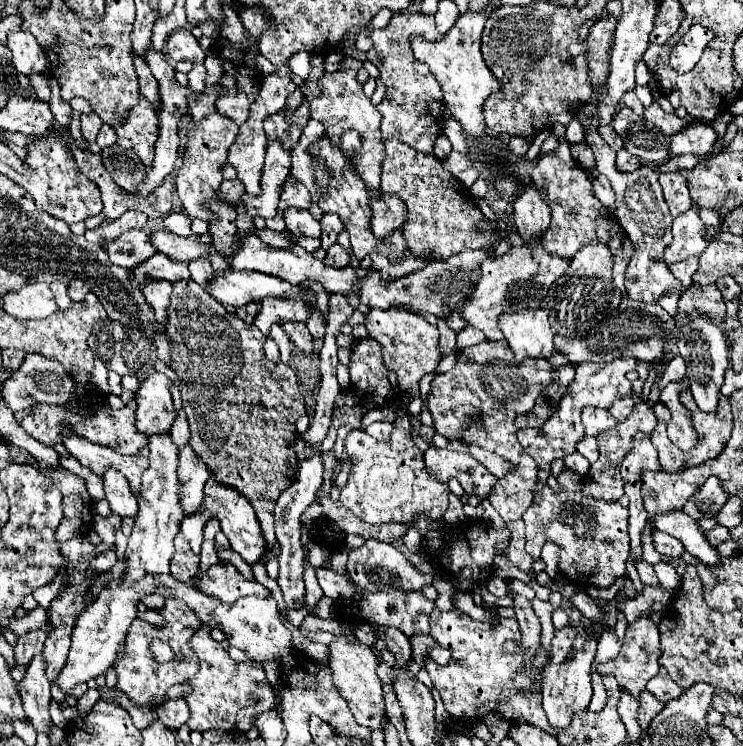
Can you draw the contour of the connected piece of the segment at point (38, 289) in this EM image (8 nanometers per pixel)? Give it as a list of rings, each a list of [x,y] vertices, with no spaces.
[[[45,282],[27,284],[23,290],[7,294],[7,298],[3,298],[3,310],[19,320],[43,320],[61,312],[49,284]]]

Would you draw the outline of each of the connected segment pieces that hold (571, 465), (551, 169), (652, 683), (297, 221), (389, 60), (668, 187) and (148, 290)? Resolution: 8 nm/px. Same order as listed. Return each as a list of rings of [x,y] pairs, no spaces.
[[[579,452],[569,454],[569,456],[565,458],[565,466],[567,466],[569,470],[573,470],[575,474],[579,474],[579,476],[585,476],[587,470],[589,470],[589,462],[587,462]]]
[[[565,138],[559,140],[557,150],[547,152],[537,160],[537,166],[533,170],[533,184],[545,198],[547,206],[551,208],[551,218],[553,218],[551,226],[547,228],[545,236],[541,238],[543,248],[549,254],[557,254],[559,258],[571,260],[575,256],[575,252],[581,250],[583,246],[587,246],[595,240],[605,242],[613,254],[613,282],[621,290],[621,294],[627,296],[625,270],[635,252],[635,246],[627,238],[627,234],[623,232],[619,222],[615,222],[615,216],[595,196],[593,182],[591,182],[587,170],[571,156],[571,144]]]
[[[663,668],[659,670],[659,674],[655,678],[651,678],[647,682],[647,690],[653,692],[663,702],[669,702],[673,698],[679,698],[681,692],[683,692],[683,688],[677,682],[673,682],[671,676],[667,674],[667,670],[663,670]]]
[[[288,208],[285,211],[284,221],[287,222],[287,230],[291,234],[295,234],[297,238],[301,238],[301,236],[319,238],[321,236],[319,222],[313,220],[313,216],[307,210]]]
[[[419,10],[397,12],[387,28],[373,30],[373,48],[367,58],[379,68],[379,80],[387,86],[385,96],[377,110],[383,116],[381,134],[383,138],[397,138],[419,152],[433,152],[435,140],[443,134],[445,112],[443,112],[443,92],[435,76],[415,60],[411,50],[411,36],[421,36],[425,40],[439,40],[443,34],[435,28],[435,14],[421,14]]]
[[[665,172],[659,176],[659,182],[661,182],[665,202],[667,202],[673,218],[677,218],[679,214],[683,214],[691,208],[693,200],[687,190],[687,180],[681,176],[681,172]]]
[[[147,276],[147,280],[145,280],[145,284],[143,284],[141,290],[143,290],[147,302],[153,306],[155,318],[159,318],[159,324],[165,326],[167,302],[169,302],[169,294],[171,294],[171,282],[153,280],[151,276]]]

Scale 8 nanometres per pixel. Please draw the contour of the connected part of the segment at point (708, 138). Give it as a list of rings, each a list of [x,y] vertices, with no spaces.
[[[695,120],[679,134],[671,136],[671,154],[697,154],[705,156],[711,152],[713,142],[717,140],[717,134],[703,122]]]

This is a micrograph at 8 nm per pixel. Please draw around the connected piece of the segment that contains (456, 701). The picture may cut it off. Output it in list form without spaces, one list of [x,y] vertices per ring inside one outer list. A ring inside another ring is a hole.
[[[435,608],[431,612],[431,636],[441,646],[451,650],[451,662],[447,666],[427,662],[427,672],[445,704],[445,710],[453,718],[469,718],[479,722],[489,712],[501,712],[509,722],[533,722],[533,726],[549,730],[547,716],[543,714],[543,708],[539,704],[539,688],[531,692],[521,692],[511,680],[513,672],[525,666],[521,658],[519,624],[515,618],[501,618],[501,624],[497,628],[491,628],[485,622],[469,618],[461,610],[443,612]],[[507,640],[519,644],[519,652],[515,656],[503,654],[501,646]]]

